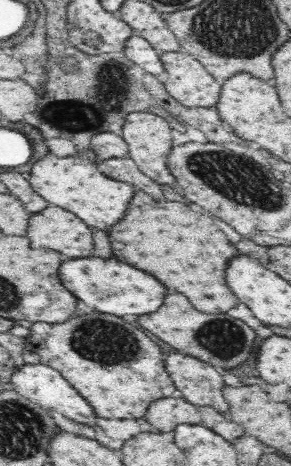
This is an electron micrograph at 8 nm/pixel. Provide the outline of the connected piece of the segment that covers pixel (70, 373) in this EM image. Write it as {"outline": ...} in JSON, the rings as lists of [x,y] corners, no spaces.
{"outline":[[[91,312],[61,324],[33,323],[28,344],[41,363],[57,369],[103,419],[139,419],[149,404],[161,397],[179,395],[157,342],[123,318]]]}

